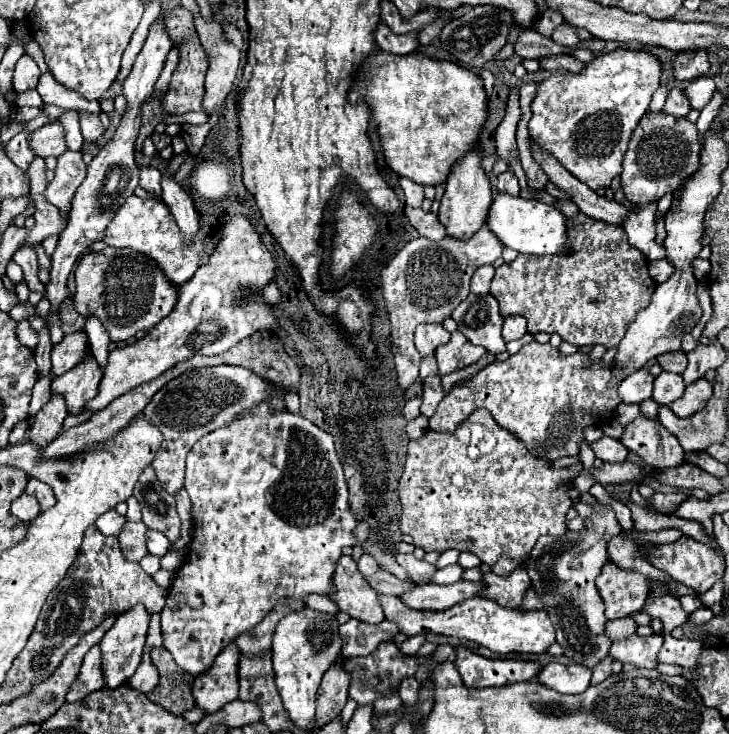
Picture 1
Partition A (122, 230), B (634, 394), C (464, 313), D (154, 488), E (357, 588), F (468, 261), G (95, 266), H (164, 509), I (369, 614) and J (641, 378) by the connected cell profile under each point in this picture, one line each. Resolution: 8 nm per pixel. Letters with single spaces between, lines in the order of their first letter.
A
B J
C
D H
E I
F
G

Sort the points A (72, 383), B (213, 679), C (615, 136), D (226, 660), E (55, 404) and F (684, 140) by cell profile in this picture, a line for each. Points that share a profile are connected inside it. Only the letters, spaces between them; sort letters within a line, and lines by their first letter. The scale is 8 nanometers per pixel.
A
B D
C
E
F

